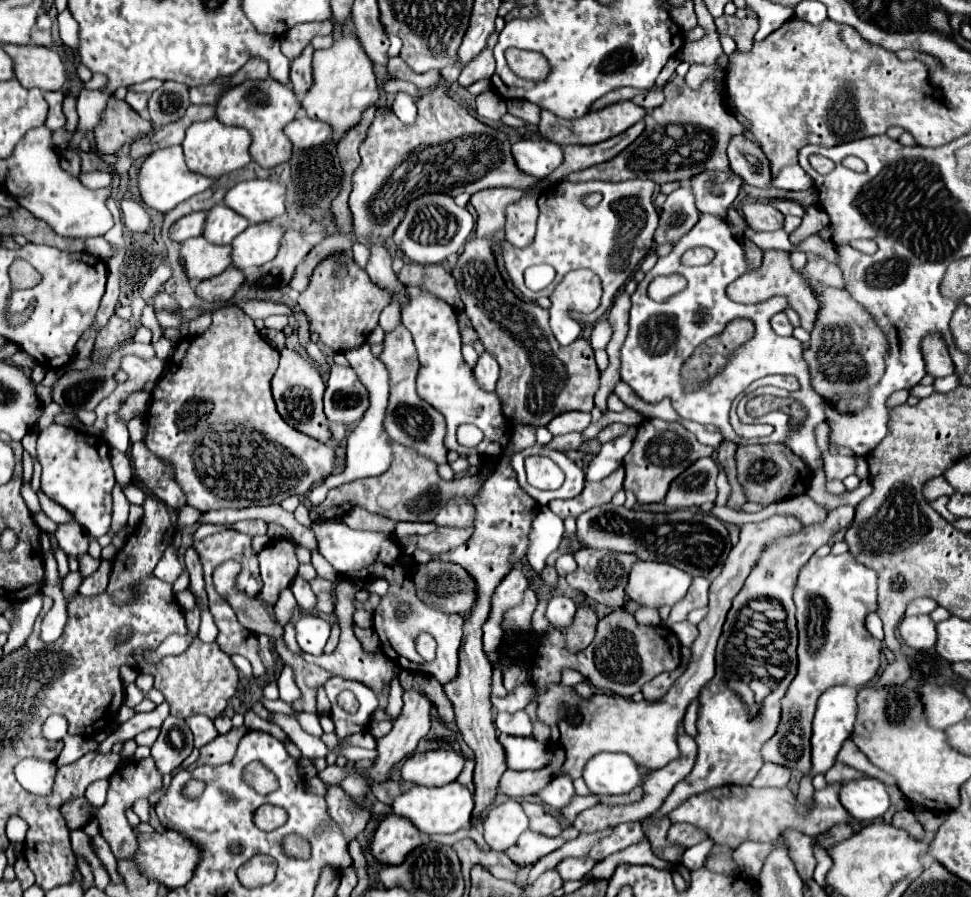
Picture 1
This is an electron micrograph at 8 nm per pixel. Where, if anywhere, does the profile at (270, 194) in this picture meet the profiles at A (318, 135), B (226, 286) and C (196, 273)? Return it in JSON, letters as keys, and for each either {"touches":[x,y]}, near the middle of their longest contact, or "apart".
{"A":"apart","B":"apart","C":"apart"}

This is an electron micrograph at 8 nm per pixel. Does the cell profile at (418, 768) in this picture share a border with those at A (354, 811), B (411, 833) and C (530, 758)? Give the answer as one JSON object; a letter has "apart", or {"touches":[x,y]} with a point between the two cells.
{"A":"apart","B":"apart","C":"apart"}

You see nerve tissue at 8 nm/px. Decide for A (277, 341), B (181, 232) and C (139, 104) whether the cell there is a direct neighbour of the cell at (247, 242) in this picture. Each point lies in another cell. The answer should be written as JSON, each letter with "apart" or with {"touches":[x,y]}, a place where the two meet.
{"A":"apart","B":"apart","C":"apart"}

